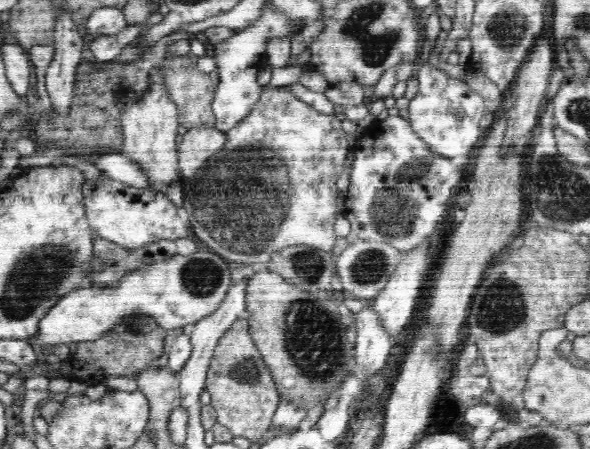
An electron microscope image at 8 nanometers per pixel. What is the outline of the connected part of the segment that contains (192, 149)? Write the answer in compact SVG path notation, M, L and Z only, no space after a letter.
M213 127L189 129L178 146L178 170L181 179L191 178L227 142L227 133Z

